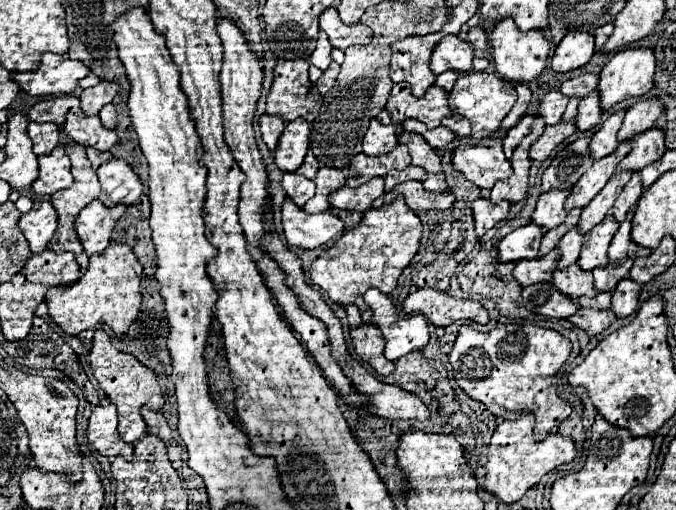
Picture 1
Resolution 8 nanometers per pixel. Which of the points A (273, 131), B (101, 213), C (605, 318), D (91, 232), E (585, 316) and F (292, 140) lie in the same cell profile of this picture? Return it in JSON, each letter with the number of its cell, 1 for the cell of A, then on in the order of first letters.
{"A":1,"B":2,"C":3,"D":2,"E":3,"F":4}

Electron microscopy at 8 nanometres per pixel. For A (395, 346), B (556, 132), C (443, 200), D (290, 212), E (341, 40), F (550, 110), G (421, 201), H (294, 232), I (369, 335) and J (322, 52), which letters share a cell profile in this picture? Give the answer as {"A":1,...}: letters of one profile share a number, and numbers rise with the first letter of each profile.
{"A":1,"B":2,"C":3,"D":4,"E":5,"F":6,"G":3,"H":4,"I":7,"J":8}

